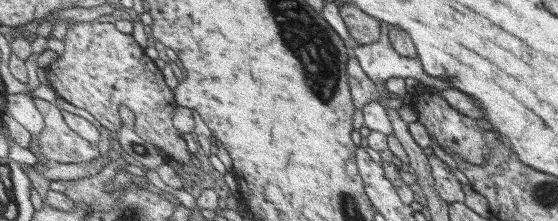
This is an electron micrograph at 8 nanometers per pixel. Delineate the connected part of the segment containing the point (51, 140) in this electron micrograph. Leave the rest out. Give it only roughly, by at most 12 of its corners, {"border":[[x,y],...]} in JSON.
{"border":[[35,98],[46,127],[32,141],[53,163],[99,155],[47,98]]}

